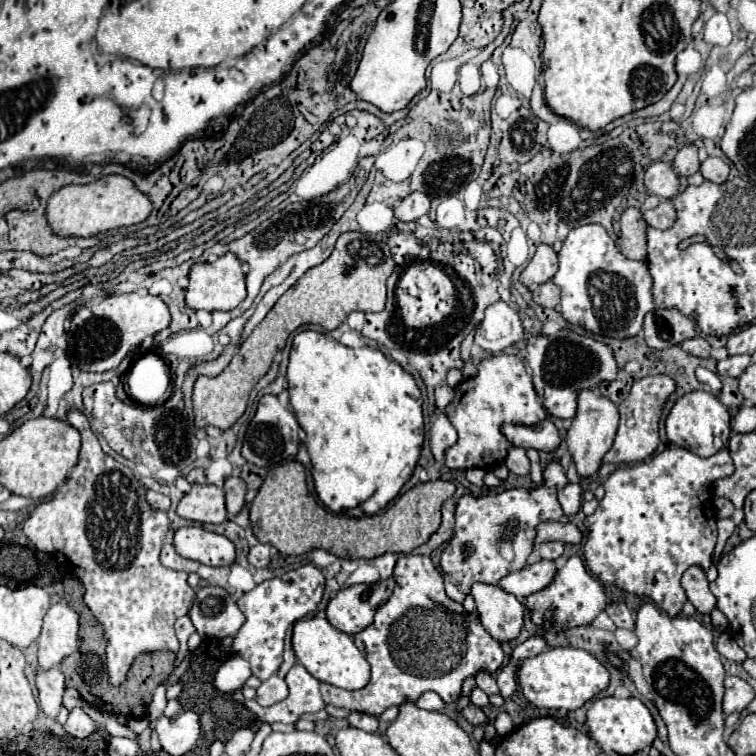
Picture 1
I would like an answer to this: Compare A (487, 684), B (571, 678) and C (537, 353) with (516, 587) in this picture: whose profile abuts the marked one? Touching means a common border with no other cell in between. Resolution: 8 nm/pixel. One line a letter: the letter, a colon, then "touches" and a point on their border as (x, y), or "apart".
A: apart
B: apart
C: apart

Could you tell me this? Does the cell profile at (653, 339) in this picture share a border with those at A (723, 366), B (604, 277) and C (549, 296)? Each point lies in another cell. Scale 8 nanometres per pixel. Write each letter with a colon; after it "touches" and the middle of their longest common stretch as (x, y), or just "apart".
A: apart
B: touches (643, 318)
C: apart

